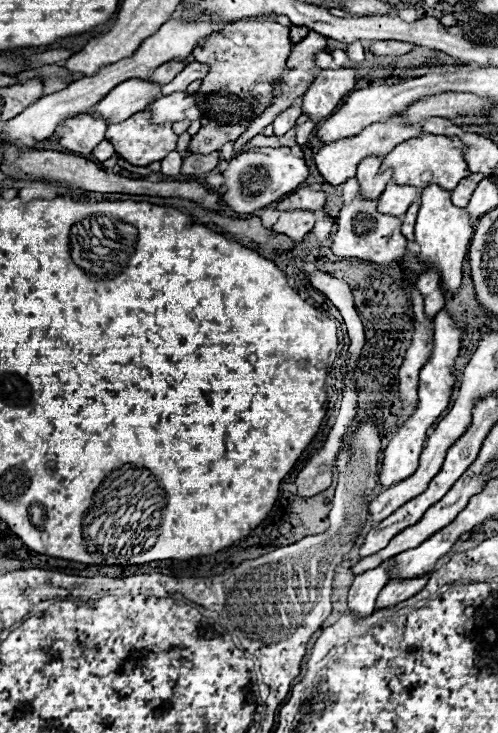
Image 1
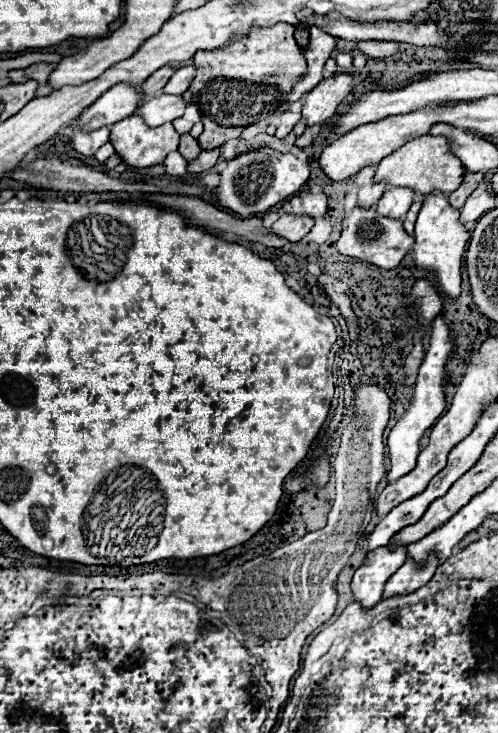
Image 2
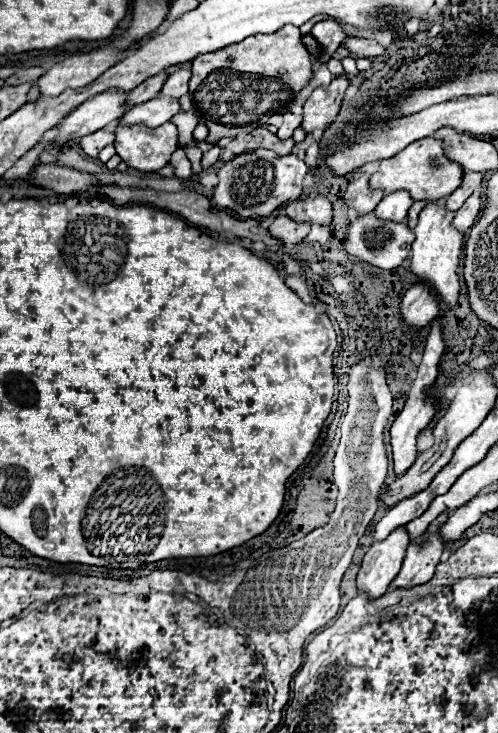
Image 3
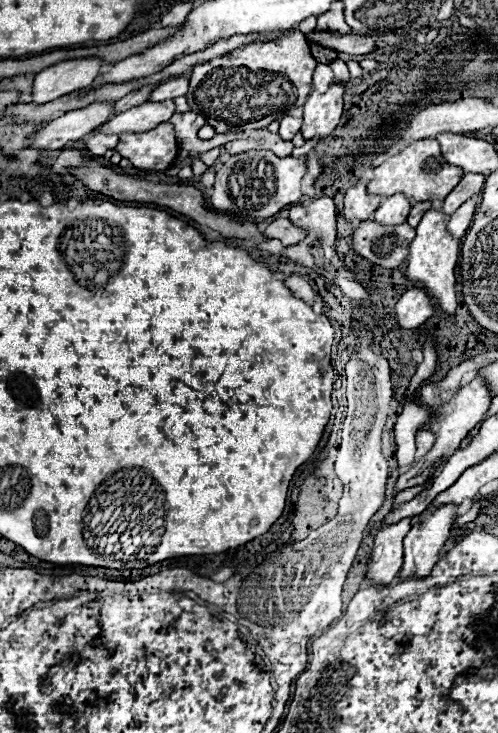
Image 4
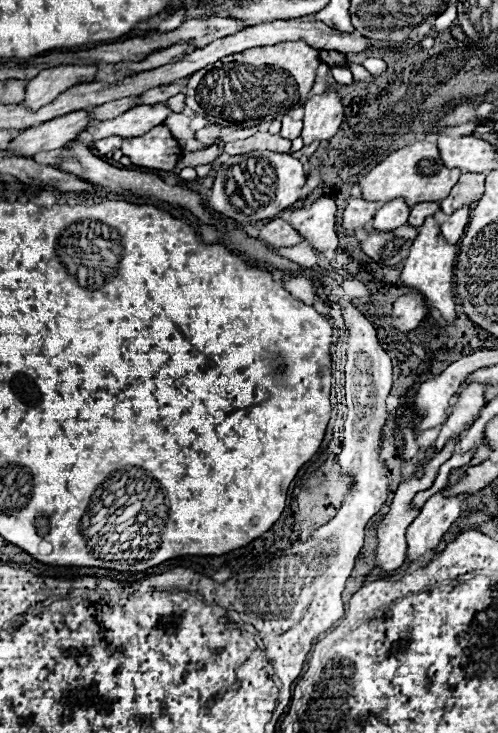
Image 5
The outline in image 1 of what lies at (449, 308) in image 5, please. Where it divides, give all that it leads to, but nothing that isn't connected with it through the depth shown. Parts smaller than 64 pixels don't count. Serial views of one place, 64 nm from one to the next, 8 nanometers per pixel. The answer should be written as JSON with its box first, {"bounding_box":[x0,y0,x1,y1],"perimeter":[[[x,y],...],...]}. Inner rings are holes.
{"bounding_box":[416,184,474,292],"perimeter":[[[430,184],[422,190],[420,212],[416,220],[416,242],[420,244],[420,260],[434,264],[440,270],[442,284],[448,292],[456,292],[462,280],[462,264],[472,240],[474,228],[470,226],[470,216],[464,208],[458,208],[450,200],[450,192],[442,190],[438,184]]]}

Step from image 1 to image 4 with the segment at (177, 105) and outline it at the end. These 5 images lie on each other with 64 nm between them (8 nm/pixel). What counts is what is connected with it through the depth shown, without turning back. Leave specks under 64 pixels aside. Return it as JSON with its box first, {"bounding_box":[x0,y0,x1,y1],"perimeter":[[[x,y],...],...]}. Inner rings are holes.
{"bounding_box":[100,100,176,134],"perimeter":[[[174,100],[164,102],[144,102],[136,108],[130,108],[112,120],[108,120],[104,126],[100,126],[100,132],[104,134],[120,134],[120,132],[144,132],[148,128],[156,128],[156,124],[168,122],[170,116],[176,112]]]}

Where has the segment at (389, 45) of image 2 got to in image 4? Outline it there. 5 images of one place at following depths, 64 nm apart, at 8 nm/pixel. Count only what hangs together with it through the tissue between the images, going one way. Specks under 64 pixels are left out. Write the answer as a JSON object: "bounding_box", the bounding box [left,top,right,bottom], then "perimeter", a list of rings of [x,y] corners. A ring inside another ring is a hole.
{"bounding_box":[306,32,376,54],"perimeter":[[[310,32],[306,34],[308,40],[318,42],[324,48],[332,48],[336,52],[346,52],[346,54],[372,54],[376,52],[376,40],[372,36],[332,36],[332,34],[318,34]]]}

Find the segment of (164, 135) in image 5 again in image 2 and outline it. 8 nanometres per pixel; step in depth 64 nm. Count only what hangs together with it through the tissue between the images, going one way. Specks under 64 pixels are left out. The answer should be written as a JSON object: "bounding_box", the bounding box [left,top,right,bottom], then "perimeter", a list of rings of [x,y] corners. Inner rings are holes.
{"bounding_box":[110,114,180,168],"perimeter":[[[132,114],[110,128],[110,144],[116,148],[124,164],[134,168],[162,164],[164,158],[178,148],[178,140],[180,134],[170,122],[150,128],[138,114]]]}

